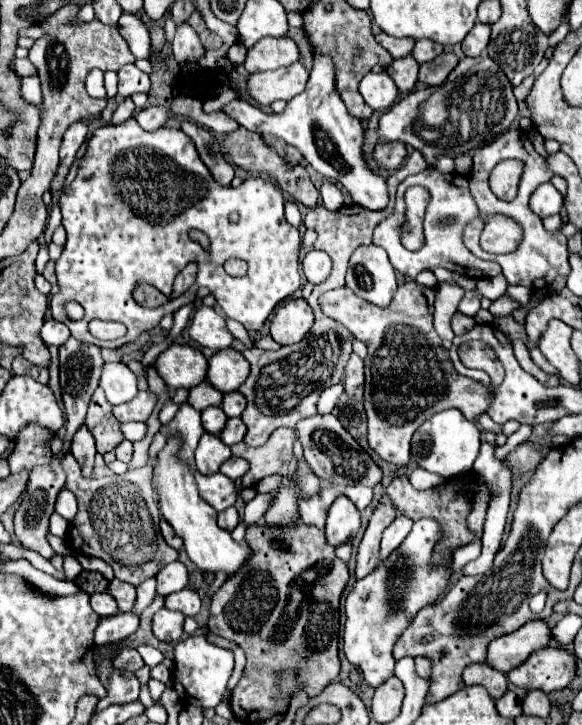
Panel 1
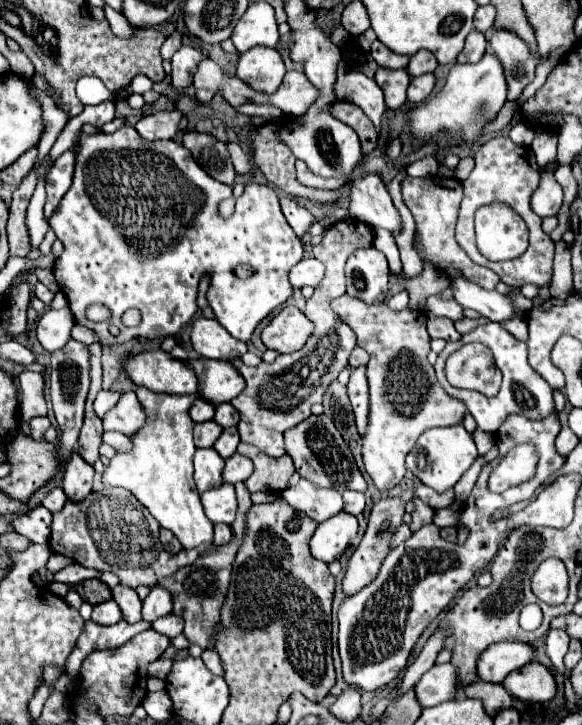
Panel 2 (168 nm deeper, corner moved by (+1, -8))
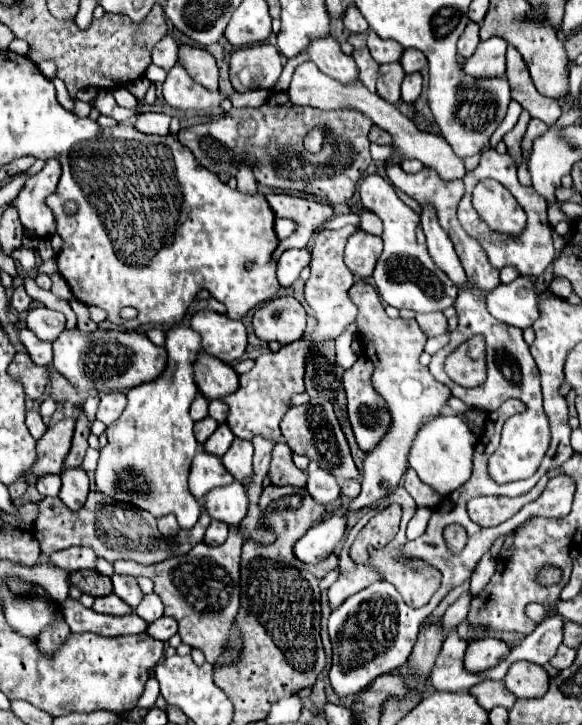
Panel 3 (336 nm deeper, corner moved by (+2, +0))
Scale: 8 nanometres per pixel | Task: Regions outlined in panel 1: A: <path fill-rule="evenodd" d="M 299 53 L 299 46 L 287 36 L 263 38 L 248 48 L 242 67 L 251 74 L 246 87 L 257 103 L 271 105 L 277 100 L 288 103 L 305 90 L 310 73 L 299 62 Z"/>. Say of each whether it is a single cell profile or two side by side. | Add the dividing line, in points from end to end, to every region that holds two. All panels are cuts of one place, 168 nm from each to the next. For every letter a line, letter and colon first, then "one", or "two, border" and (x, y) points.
A: two, border (298, 61), (274, 69), (251, 75)

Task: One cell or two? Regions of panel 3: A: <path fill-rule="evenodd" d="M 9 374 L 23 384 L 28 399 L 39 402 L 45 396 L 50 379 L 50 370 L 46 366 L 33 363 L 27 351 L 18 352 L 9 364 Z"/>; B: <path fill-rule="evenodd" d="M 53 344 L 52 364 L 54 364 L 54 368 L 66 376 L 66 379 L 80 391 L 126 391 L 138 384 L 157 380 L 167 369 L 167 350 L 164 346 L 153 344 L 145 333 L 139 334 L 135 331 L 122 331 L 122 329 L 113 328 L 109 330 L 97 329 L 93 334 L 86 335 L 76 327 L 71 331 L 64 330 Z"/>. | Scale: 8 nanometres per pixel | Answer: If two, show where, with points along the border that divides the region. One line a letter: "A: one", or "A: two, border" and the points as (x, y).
A: one
B: one

